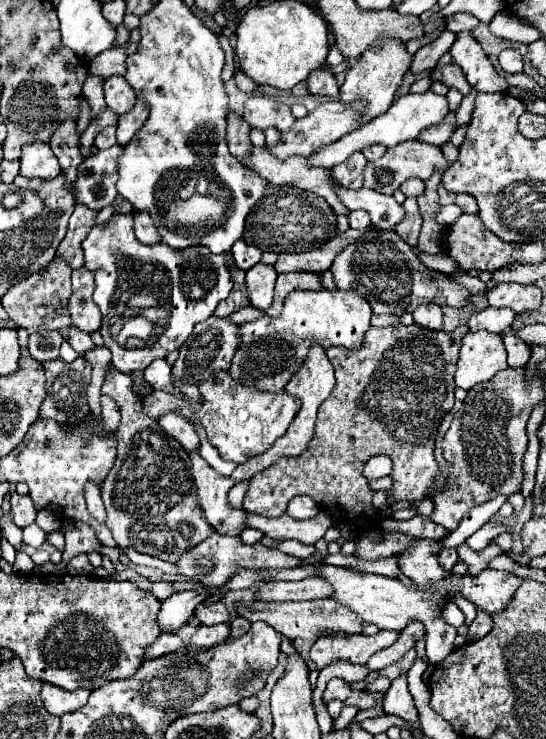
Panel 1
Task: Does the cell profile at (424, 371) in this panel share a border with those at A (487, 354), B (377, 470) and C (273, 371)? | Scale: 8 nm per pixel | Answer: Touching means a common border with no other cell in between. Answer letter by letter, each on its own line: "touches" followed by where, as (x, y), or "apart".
A: touches (456, 360)
B: touches (372, 457)
C: touches (347, 347)

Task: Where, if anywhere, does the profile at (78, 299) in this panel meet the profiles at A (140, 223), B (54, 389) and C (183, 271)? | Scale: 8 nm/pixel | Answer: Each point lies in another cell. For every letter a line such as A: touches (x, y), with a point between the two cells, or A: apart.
A: apart
B: apart
C: touches (92, 295)

